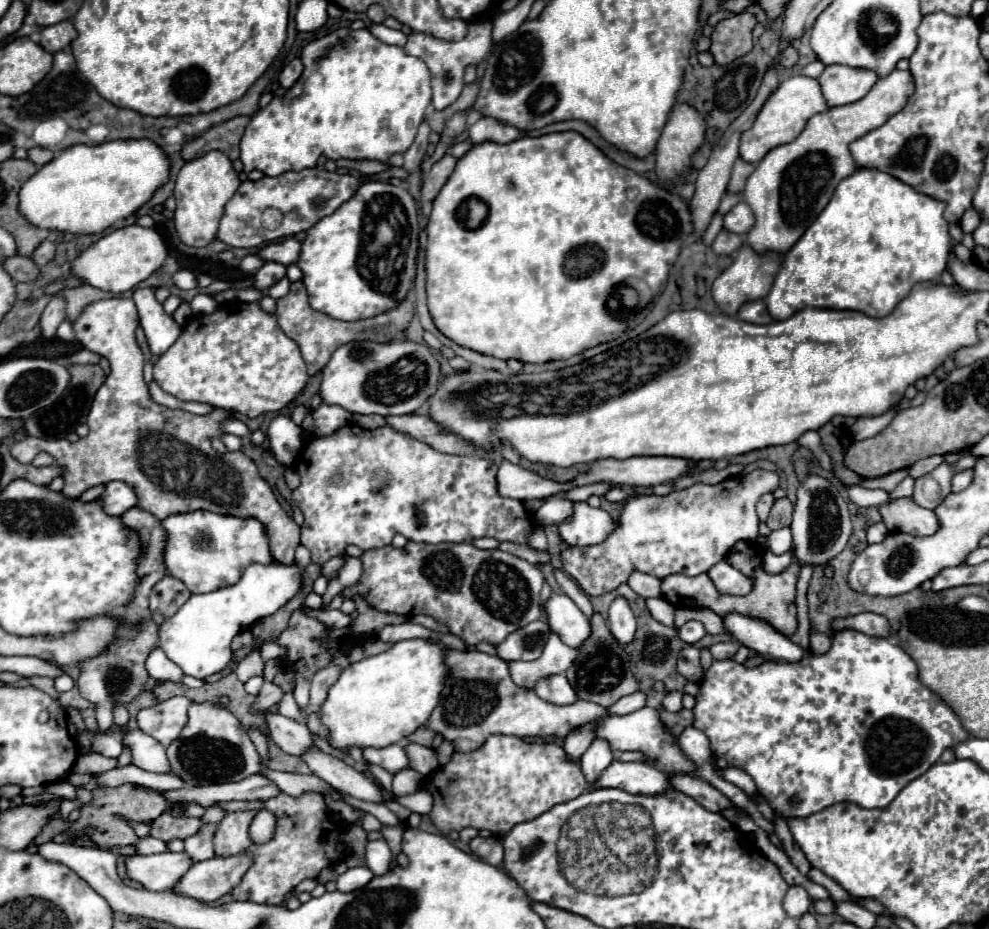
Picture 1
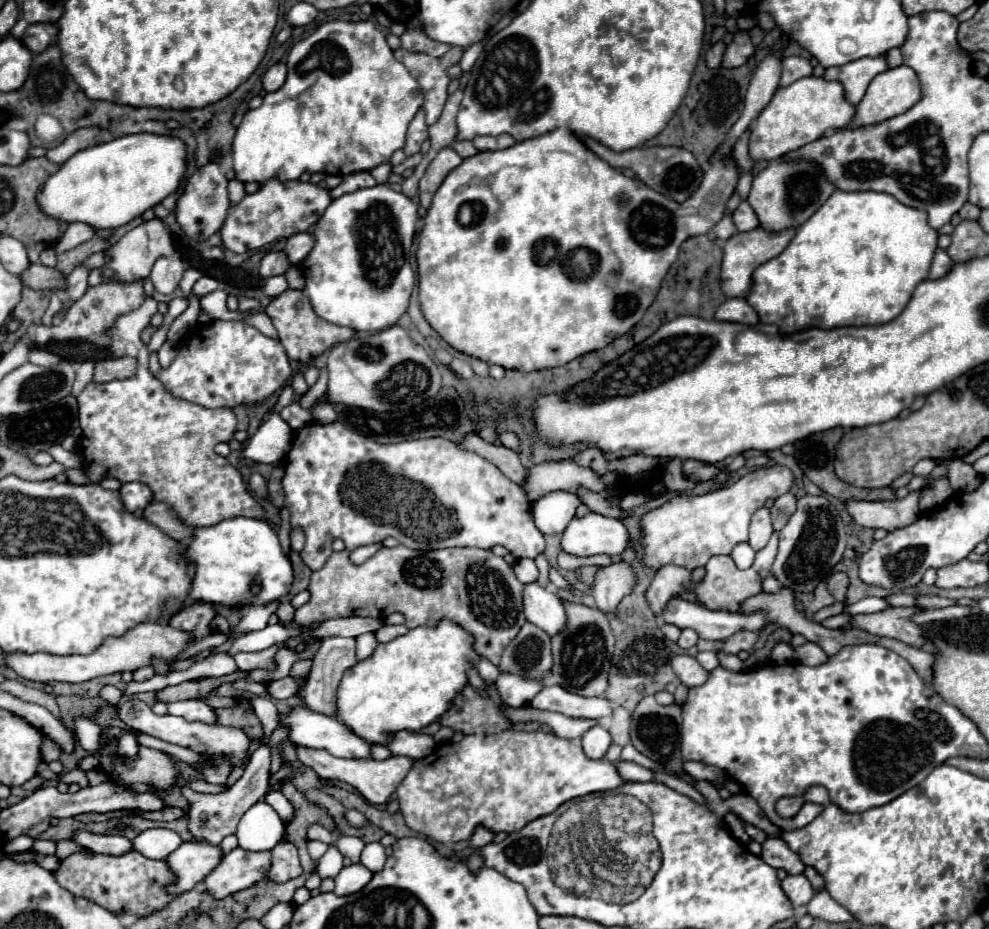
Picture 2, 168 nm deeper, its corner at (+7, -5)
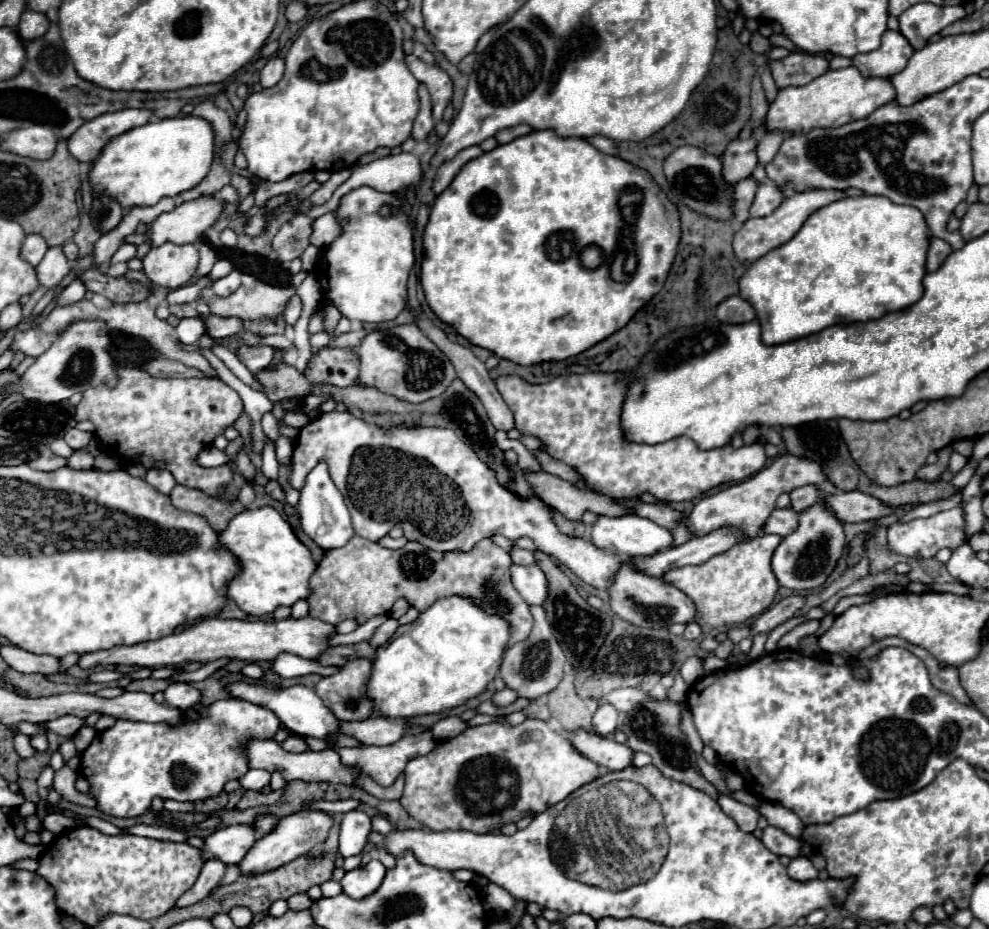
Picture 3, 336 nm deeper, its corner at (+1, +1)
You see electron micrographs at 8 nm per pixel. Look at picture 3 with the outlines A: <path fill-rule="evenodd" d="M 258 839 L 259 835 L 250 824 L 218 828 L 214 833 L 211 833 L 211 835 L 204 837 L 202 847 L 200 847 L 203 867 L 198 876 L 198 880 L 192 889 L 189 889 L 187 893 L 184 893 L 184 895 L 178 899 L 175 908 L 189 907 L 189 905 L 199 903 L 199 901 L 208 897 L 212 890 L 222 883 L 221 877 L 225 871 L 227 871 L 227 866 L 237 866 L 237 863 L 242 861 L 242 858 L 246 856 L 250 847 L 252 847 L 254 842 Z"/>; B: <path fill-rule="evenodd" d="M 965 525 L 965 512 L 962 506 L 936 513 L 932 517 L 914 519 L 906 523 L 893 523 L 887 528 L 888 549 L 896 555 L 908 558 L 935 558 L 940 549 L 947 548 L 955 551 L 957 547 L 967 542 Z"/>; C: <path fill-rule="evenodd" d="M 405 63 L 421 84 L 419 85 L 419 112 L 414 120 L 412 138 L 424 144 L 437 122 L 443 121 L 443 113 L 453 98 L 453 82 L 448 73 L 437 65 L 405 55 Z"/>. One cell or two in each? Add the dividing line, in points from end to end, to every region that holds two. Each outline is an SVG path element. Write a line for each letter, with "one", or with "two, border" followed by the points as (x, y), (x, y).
A: two, border (203, 862), (216, 858), (227, 865)
B: one
C: two, border (421, 84), (426, 87), (429, 94), (432, 105), (432, 118), (435, 123)

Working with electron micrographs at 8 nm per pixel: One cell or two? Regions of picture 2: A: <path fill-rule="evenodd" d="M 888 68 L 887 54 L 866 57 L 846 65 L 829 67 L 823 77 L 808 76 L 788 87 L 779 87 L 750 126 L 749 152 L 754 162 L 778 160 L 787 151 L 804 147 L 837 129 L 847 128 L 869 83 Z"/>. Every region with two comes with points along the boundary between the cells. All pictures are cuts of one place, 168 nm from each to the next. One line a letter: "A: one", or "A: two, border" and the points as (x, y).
A: two, border (823, 78), (837, 80), (843, 86), (845, 98), (857, 105)

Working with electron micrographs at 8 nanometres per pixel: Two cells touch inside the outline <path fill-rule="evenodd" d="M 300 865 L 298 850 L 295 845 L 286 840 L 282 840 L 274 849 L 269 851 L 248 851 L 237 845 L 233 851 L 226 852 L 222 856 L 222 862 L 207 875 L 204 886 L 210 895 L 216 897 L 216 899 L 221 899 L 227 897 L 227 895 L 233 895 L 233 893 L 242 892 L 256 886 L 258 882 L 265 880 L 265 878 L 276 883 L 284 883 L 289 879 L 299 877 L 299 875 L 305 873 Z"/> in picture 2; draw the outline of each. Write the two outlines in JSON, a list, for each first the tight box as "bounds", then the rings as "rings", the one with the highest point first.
[{"bounds":[265,840,305,883],"rings":[[[282,840],[271,850],[273,856],[272,866],[270,866],[265,878],[276,883],[284,883],[305,873],[303,867],[300,866],[301,862],[295,845],[289,841]]]},{"bounds":[204,845,272,899],"rings":[[[237,845],[222,856],[222,862],[207,875],[204,886],[216,899],[242,892],[265,880],[272,858],[272,850],[255,852]]]}]

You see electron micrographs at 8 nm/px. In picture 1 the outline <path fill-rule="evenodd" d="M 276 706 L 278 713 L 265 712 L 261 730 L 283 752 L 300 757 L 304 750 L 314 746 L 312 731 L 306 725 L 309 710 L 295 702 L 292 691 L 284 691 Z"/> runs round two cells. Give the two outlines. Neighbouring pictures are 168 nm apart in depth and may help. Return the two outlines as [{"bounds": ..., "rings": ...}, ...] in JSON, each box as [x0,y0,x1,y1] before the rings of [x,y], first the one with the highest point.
[{"bounds":[277,691,309,724],"rings":[[[284,691],[283,697],[277,702],[277,712],[281,716],[291,718],[298,724],[306,724],[309,710],[301,708],[297,702],[292,691]]]},{"bounds":[261,712,314,757],"rings":[[[265,712],[262,724],[261,730],[266,733],[268,741],[273,740],[276,746],[279,746],[283,752],[289,755],[300,757],[304,750],[314,746],[312,731],[307,728],[306,724],[298,724],[295,720],[291,720],[291,718],[281,716],[278,713],[274,714],[273,712]]]}]

